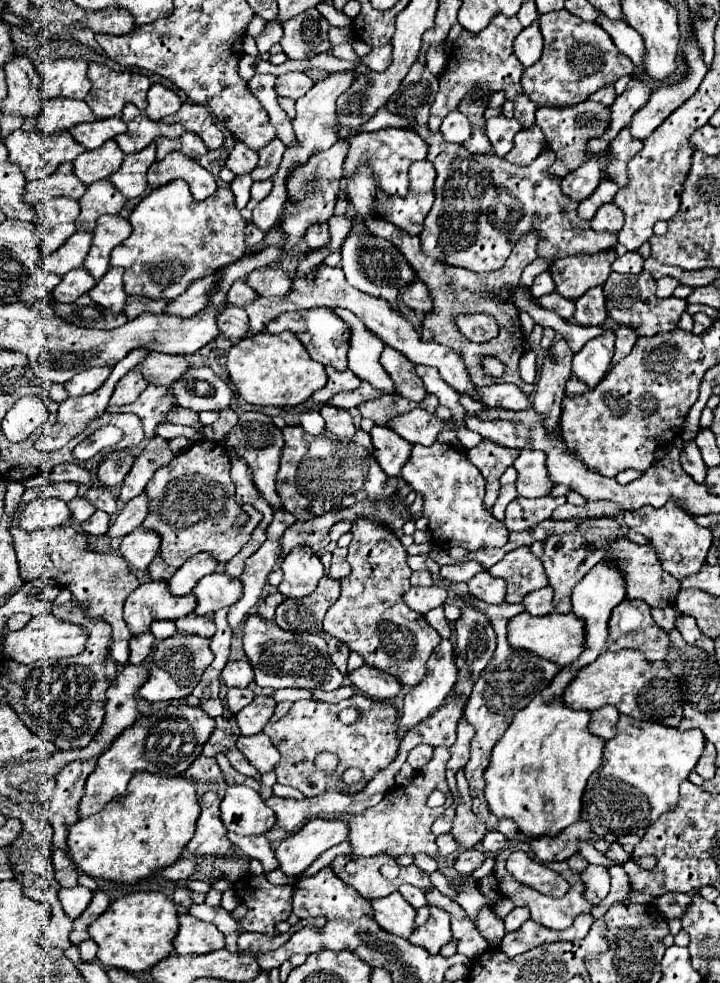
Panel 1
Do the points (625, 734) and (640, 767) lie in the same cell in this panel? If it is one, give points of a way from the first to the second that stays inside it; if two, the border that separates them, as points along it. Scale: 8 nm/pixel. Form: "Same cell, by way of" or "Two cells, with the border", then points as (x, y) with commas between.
Same cell, by way of (633, 750)

